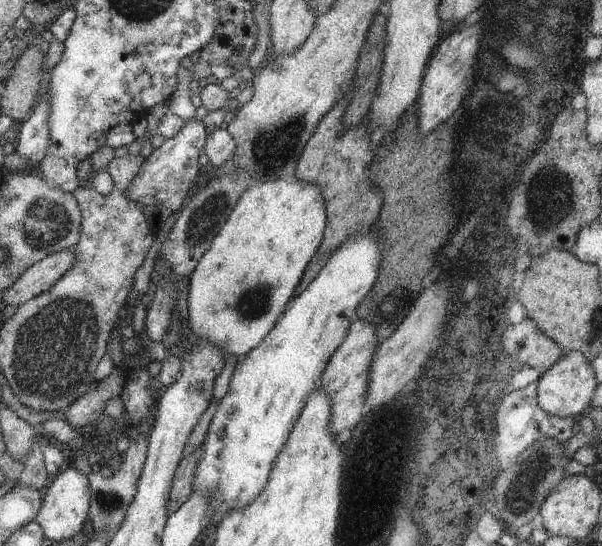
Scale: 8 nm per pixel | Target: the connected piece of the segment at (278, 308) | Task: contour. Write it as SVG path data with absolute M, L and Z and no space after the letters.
M295 174L243 191L227 222L189 276L187 302L192 336L205 339L223 355L244 357L257 348L287 309L306 266L323 240L325 227L326 210L320 189L301 182Z

